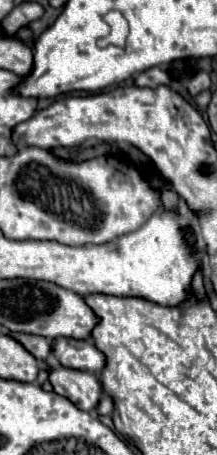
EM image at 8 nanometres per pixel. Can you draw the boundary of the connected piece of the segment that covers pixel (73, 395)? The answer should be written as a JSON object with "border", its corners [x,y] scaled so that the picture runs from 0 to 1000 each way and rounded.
{"border":[[[212,800],[212,813],[221,813],[221,835],[267,870],[313,875],[350,897],[396,905],[442,897],[470,853],[433,818],[230,804],[230,800]]]}

